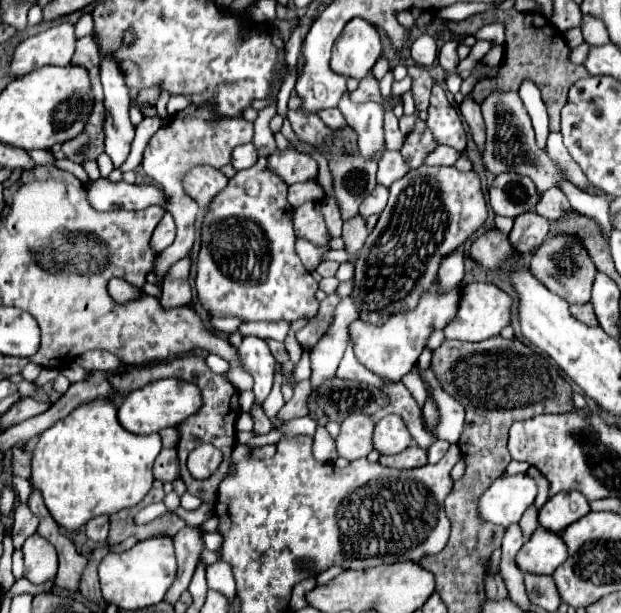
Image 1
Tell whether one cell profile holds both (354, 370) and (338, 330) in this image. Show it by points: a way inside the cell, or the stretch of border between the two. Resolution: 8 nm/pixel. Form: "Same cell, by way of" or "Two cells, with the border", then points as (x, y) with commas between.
Two cells, with the border (336, 377), (338, 366), (340, 365), (340, 362), (344, 357), (346, 348), (348, 347), (348, 344), (350, 342)

